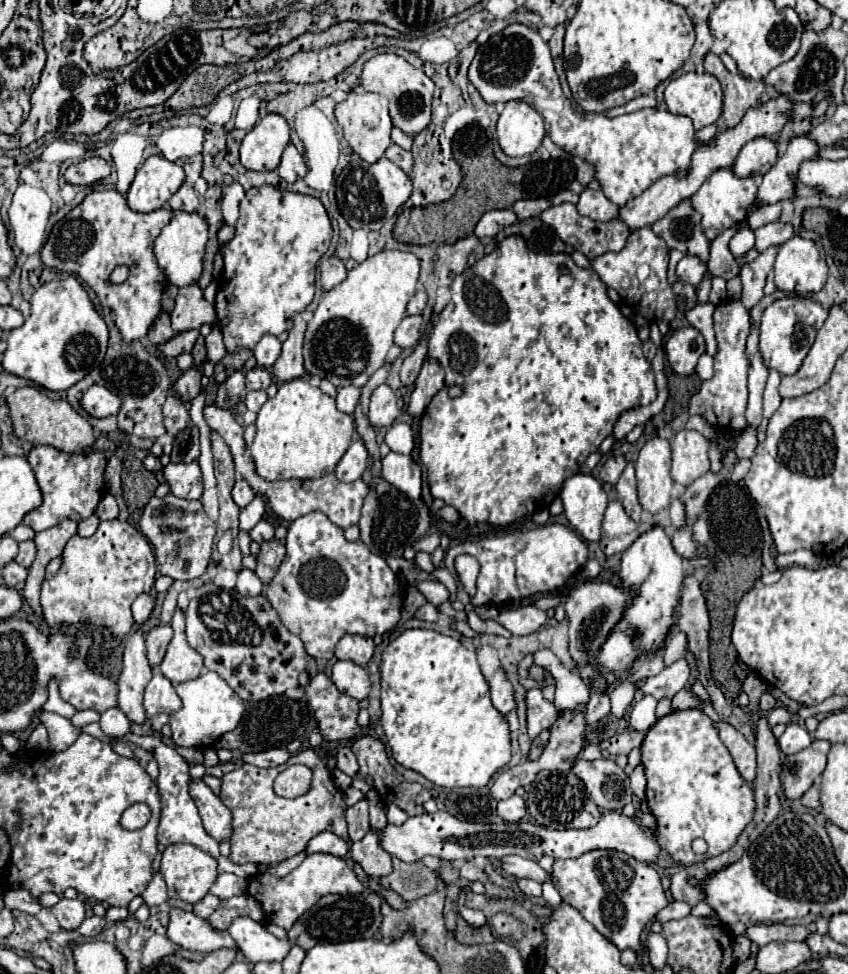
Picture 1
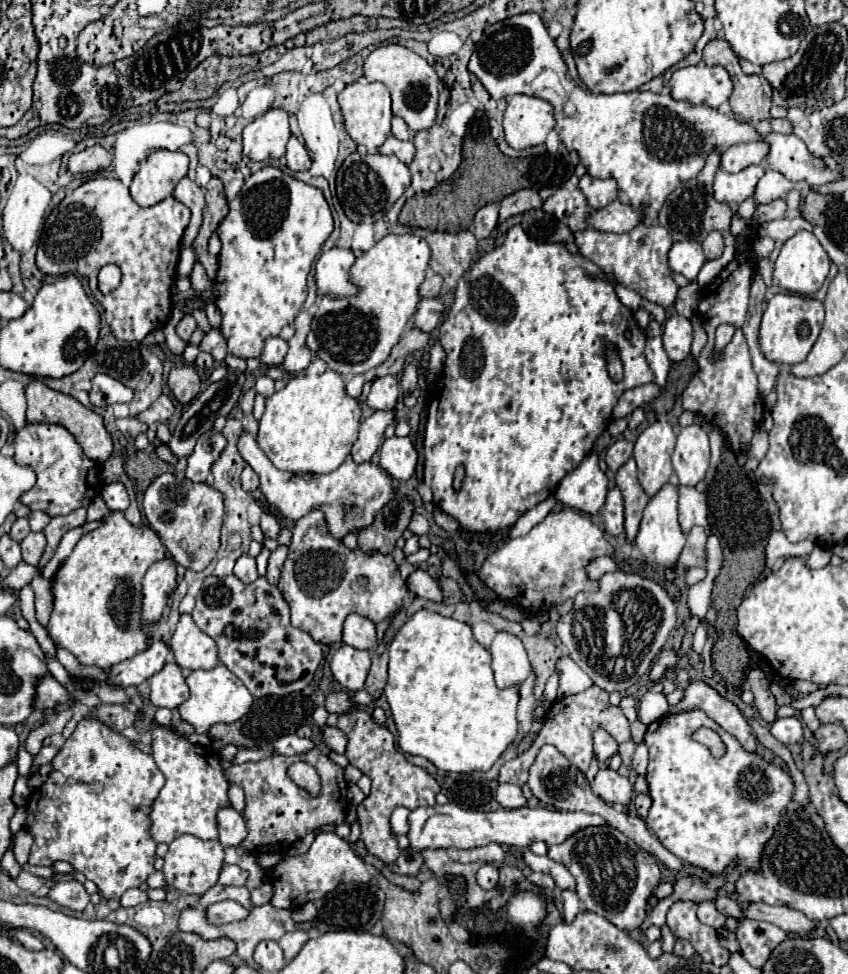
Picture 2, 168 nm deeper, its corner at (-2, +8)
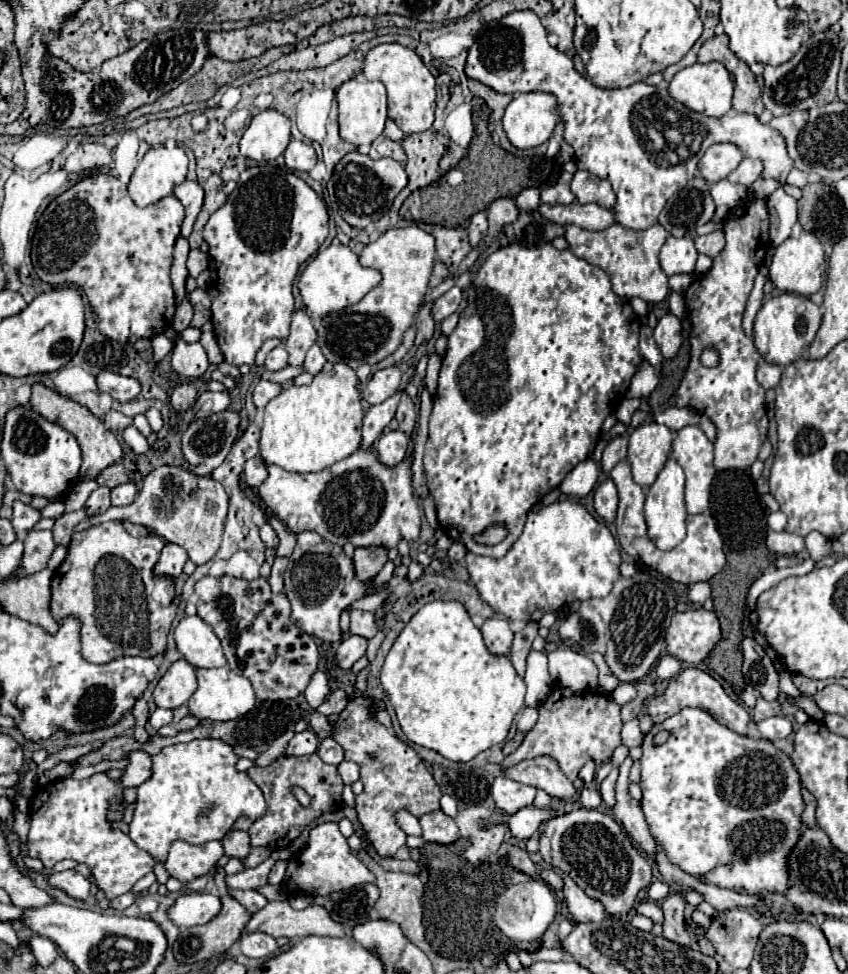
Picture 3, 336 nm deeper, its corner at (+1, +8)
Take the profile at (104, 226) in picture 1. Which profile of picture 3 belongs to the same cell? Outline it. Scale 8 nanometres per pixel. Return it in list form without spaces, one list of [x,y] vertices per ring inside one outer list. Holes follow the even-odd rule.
[[[98,174],[98,176],[90,176],[90,178],[84,178],[80,180],[78,184],[74,184],[70,190],[66,190],[64,194],[60,194],[58,198],[54,198],[48,208],[42,212],[38,224],[36,224],[36,232],[34,232],[34,238],[32,238],[32,264],[34,264],[34,270],[38,274],[38,278],[42,282],[48,282],[50,286],[62,286],[62,284],[74,284],[74,286],[80,286],[86,296],[88,296],[88,302],[96,314],[96,326],[98,330],[104,334],[104,336],[110,336],[112,340],[118,340],[118,342],[136,342],[140,338],[152,338],[156,334],[162,334],[170,328],[172,324],[172,318],[174,318],[174,310],[176,310],[176,300],[174,300],[174,290],[172,290],[172,282],[170,282],[170,264],[172,264],[172,248],[174,248],[174,242],[180,234],[180,224],[184,220],[184,208],[180,204],[180,200],[176,196],[166,196],[162,200],[158,200],[156,204],[150,204],[146,208],[138,208],[132,198],[128,196],[128,190],[126,190],[126,184],[122,184],[118,178],[110,176],[110,174]]]

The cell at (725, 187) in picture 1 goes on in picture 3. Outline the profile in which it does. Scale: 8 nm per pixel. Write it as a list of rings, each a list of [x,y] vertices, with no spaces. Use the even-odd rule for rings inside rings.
[[[744,158],[740,162],[740,166],[728,176],[728,180],[736,182],[736,184],[744,184],[744,186],[750,188],[760,176],[762,176],[762,160],[758,160],[758,158]]]

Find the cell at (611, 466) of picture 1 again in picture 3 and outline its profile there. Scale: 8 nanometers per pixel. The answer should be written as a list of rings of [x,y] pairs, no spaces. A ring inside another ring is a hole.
[[[616,436],[608,442],[608,446],[604,448],[602,454],[602,470],[608,474],[620,460],[626,458],[626,450],[628,450],[628,440],[622,436]]]

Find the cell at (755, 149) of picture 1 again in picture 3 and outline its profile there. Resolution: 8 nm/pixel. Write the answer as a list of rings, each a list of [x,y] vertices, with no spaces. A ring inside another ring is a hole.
[[[714,144],[700,158],[698,176],[702,176],[708,184],[724,180],[730,172],[734,172],[742,158],[742,152],[738,152],[734,144]]]

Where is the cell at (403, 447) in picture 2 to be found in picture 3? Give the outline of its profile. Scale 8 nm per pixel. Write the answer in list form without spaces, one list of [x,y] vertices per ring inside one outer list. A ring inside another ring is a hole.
[[[390,430],[380,436],[376,450],[378,450],[378,458],[382,464],[394,466],[404,460],[408,452],[408,438],[402,430]]]

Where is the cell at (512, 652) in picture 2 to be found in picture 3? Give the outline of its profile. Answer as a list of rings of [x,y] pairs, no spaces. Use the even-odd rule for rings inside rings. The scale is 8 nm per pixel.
[[[494,616],[488,618],[482,628],[480,628],[486,646],[490,648],[490,652],[498,652],[498,654],[510,654],[510,644],[514,638],[514,632],[510,630],[510,624],[506,618],[502,616]]]

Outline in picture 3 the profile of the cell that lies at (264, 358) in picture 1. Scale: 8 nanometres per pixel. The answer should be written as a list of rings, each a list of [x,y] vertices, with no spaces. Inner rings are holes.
[[[278,346],[274,348],[268,356],[266,356],[266,368],[276,372],[276,370],[282,370],[288,366],[288,352],[284,346]]]

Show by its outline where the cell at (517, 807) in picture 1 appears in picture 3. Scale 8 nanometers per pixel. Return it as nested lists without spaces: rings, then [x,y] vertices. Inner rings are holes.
[[[498,776],[492,782],[492,798],[496,802],[496,808],[500,808],[504,814],[514,814],[520,808],[526,808],[534,802],[536,788],[526,786],[514,780],[506,780],[504,776]]]

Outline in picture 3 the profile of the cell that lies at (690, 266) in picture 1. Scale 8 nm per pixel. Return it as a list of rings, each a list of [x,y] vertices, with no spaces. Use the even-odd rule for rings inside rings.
[[[670,236],[660,250],[660,266],[666,276],[692,274],[696,256],[698,256],[698,252],[696,252],[694,240],[690,236],[684,236],[684,238]]]

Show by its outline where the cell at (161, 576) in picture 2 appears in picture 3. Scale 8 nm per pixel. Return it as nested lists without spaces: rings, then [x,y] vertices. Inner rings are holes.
[[[168,542],[164,548],[162,548],[162,554],[160,554],[160,560],[156,564],[156,574],[166,574],[166,576],[174,576],[178,578],[182,574],[182,568],[188,560],[188,552],[180,546],[180,544],[172,544]]]

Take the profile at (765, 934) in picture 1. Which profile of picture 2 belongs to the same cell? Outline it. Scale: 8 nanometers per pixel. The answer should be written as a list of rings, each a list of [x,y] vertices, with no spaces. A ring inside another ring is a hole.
[[[725,894],[717,896],[715,906],[717,906],[717,910],[719,910],[721,914],[725,914],[725,916],[731,916],[731,918],[735,918],[735,920],[743,920],[743,918],[745,918],[745,910],[743,910],[741,904],[739,904],[737,900],[733,900],[731,896],[725,896]]]

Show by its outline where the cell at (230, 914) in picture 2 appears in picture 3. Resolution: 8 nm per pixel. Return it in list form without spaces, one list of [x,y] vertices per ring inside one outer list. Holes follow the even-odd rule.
[[[188,892],[176,898],[168,916],[176,926],[196,926],[210,922],[220,912],[220,900],[208,892]]]

